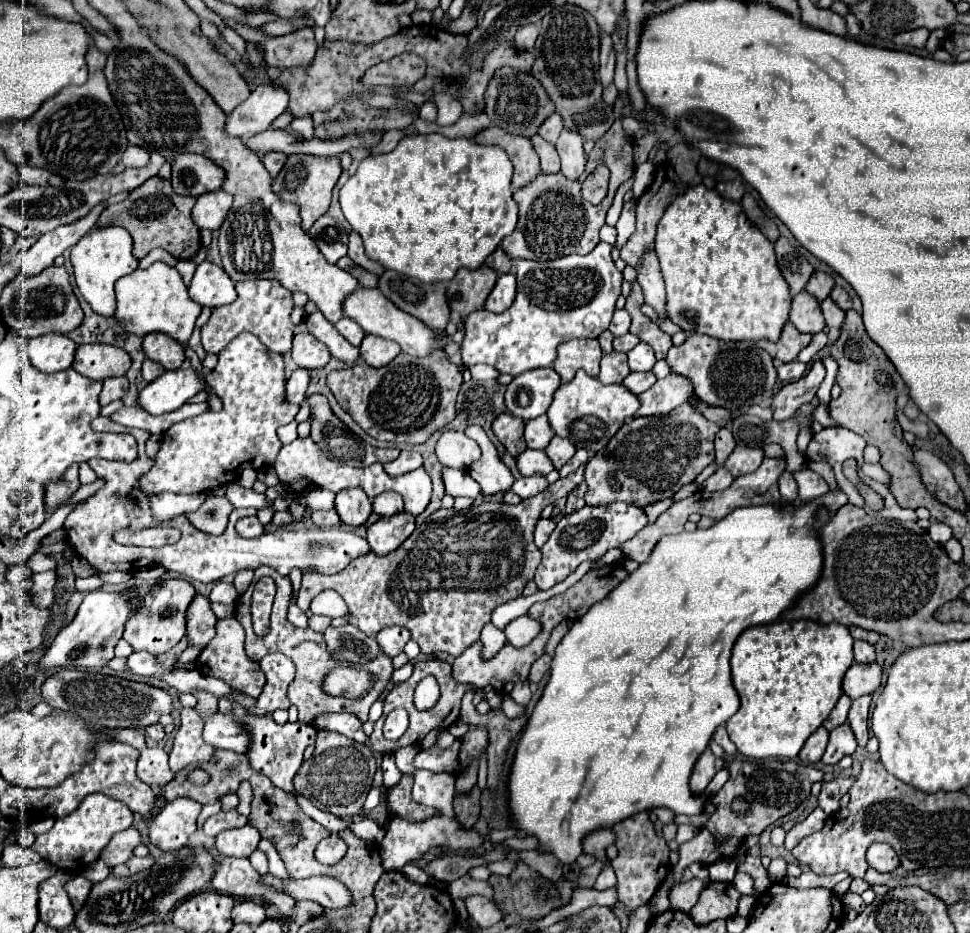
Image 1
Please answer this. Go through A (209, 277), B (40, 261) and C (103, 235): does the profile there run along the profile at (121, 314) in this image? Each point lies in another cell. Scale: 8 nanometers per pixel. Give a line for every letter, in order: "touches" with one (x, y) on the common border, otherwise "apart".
A: touches (191, 298)
B: apart
C: touches (115, 290)

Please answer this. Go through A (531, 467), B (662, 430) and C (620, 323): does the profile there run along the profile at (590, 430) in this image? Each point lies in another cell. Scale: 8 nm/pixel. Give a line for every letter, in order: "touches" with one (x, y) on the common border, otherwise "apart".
A: apart
B: touches (615, 433)
C: apart

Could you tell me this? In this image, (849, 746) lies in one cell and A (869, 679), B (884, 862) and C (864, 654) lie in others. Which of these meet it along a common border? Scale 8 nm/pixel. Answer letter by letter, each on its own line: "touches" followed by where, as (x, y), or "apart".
A: apart
B: apart
C: apart

